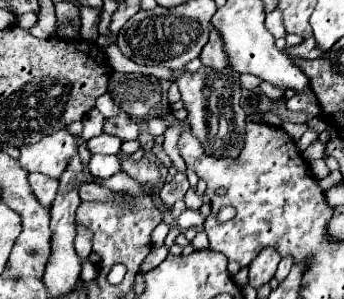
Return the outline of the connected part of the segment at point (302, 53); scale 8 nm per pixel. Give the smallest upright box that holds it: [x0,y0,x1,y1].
[286,38,324,58]

